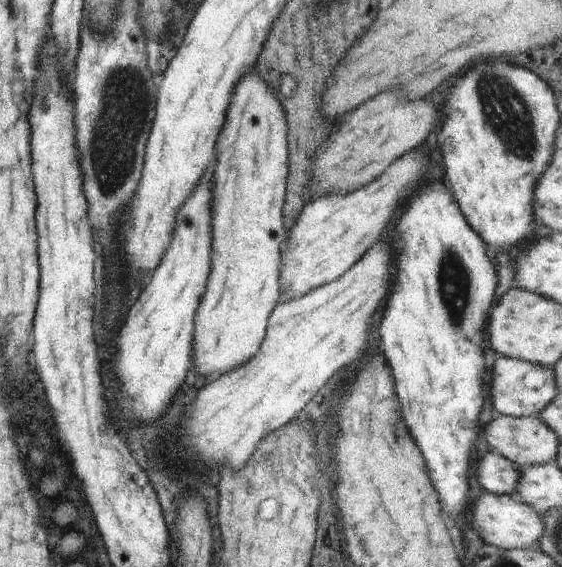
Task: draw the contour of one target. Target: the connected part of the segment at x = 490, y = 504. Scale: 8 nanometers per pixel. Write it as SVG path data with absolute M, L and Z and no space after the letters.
M485 493L475 499L474 507L471 508L471 517L473 517L473 527L479 531L483 541L501 550L537 548L537 543L545 532L542 517L516 495Z

